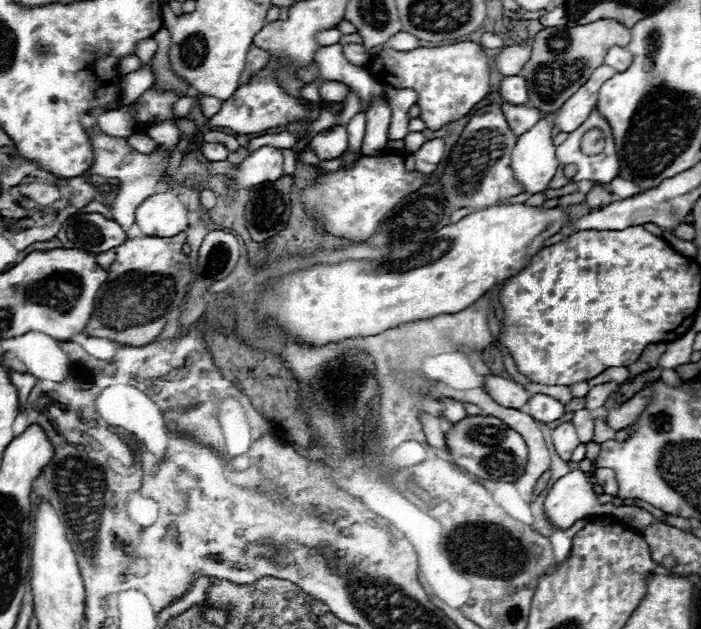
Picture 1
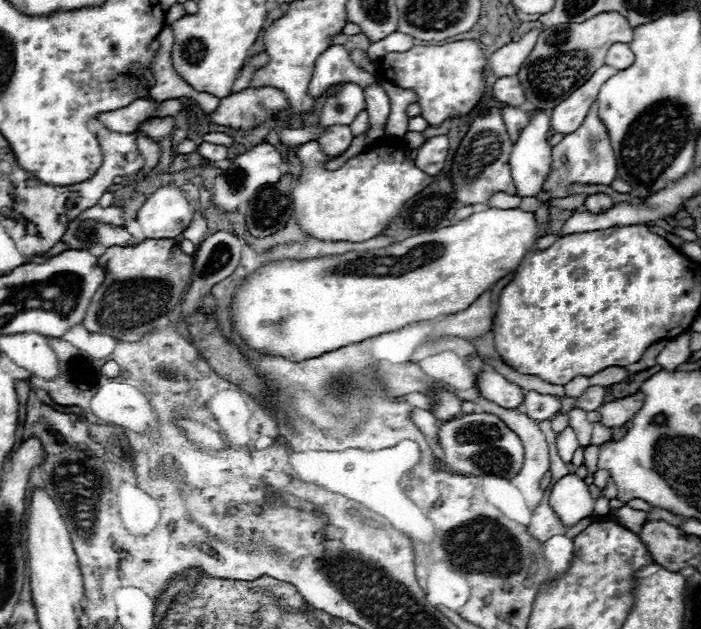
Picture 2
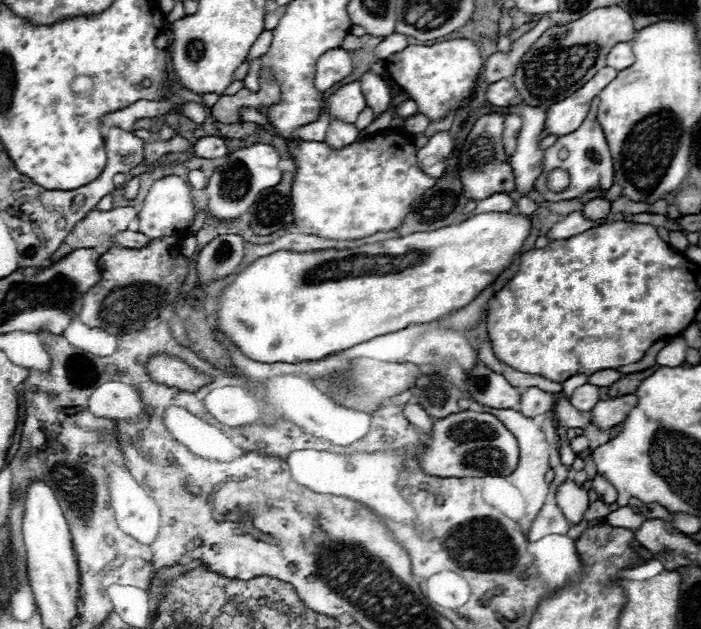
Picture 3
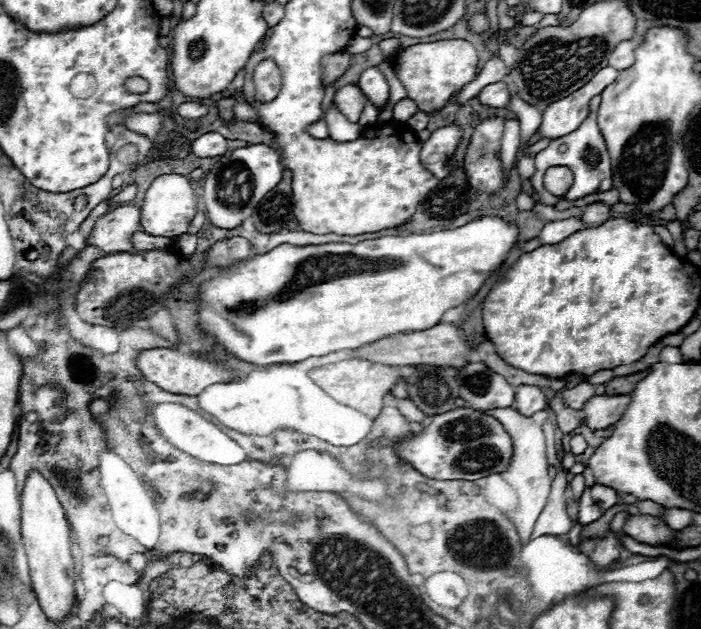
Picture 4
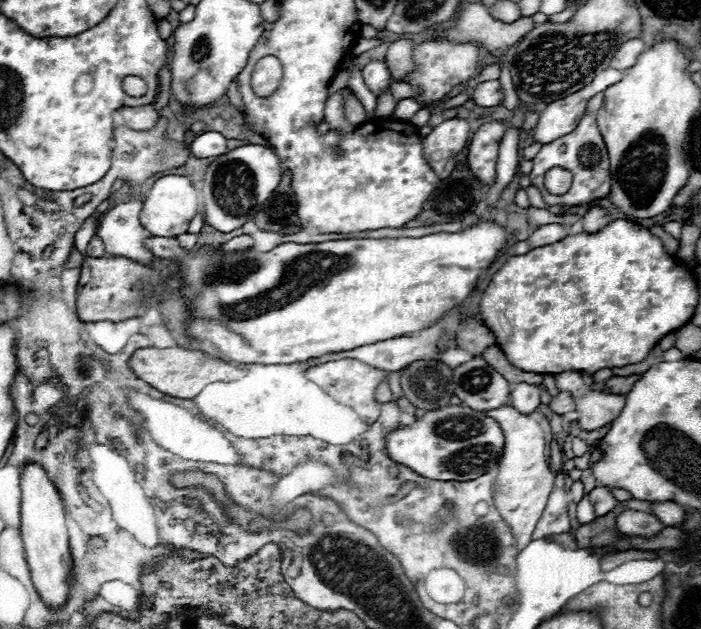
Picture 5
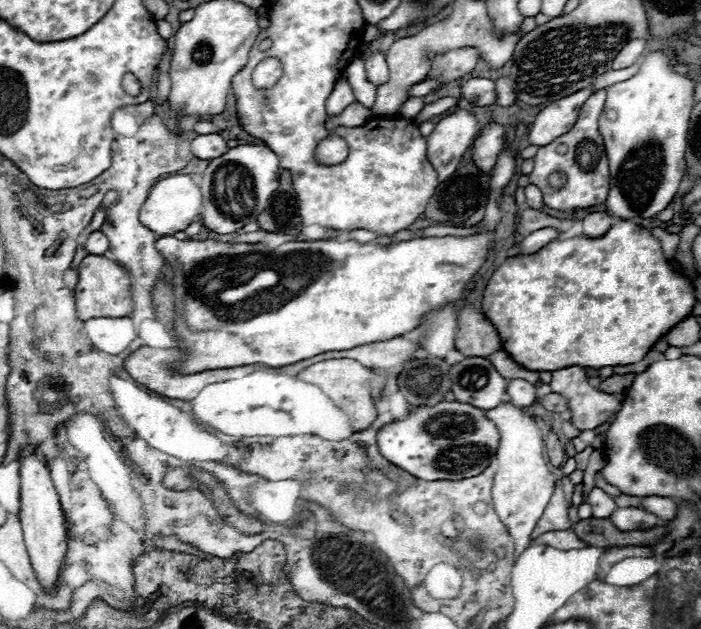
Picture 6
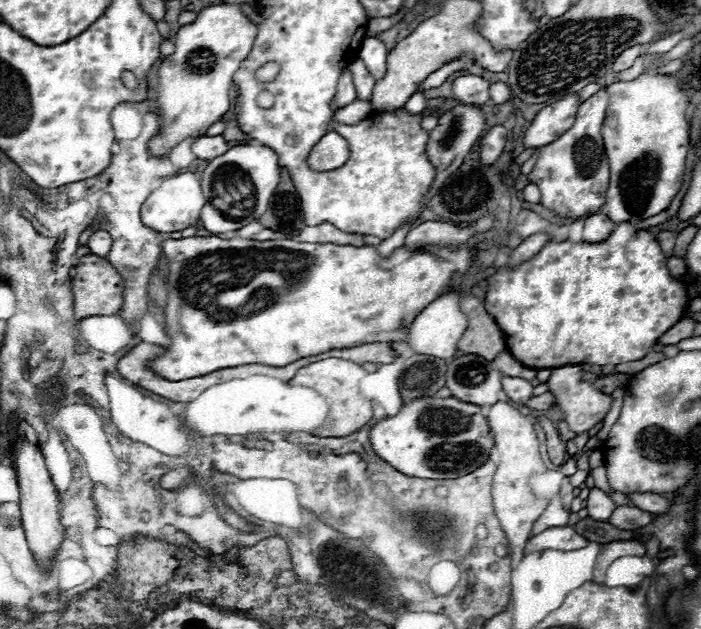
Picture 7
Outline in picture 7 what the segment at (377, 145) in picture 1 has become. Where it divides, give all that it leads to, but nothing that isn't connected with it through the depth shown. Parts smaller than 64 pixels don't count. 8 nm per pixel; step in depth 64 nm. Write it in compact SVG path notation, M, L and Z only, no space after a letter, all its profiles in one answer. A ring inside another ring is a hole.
M366 38L366 40L362 42L362 48L360 48L360 54L358 54L358 56L364 60L368 72L370 72L376 80L384 78L384 74L386 74L386 56L388 56L388 50L386 50L386 46L384 46L378 38Z

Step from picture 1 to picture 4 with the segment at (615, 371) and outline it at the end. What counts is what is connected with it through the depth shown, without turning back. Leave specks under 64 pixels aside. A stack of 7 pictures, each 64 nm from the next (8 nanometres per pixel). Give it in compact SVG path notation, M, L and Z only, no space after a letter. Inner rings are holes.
M598 370L596 374L592 374L592 376L588 378L588 382L594 384L594 386L598 386L598 384L606 384L606 382L610 382L610 380L614 380L614 378L616 378L616 374L614 374L612 370Z

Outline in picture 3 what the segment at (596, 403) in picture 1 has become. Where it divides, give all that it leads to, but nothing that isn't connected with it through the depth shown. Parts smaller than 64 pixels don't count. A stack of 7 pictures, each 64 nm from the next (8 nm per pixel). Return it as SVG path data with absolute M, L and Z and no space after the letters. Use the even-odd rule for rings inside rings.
M592 384L580 386L580 388L570 396L572 406L578 408L578 410L582 410L582 412L590 412L590 410L596 406L598 400L600 400L600 390L598 390L596 386L592 386Z

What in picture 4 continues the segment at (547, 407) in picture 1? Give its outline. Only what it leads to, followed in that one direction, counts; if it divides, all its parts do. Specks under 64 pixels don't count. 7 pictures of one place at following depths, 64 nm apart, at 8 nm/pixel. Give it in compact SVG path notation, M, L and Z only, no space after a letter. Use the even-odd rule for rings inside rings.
M518 386L516 388L516 410L524 416L532 416L540 410L544 410L546 404L546 392L538 386Z

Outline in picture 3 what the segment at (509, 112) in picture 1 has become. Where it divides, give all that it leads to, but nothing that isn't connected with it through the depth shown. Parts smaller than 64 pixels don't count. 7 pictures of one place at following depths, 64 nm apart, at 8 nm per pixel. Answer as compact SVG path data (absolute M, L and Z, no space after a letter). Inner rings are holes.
M508 114L504 116L504 148L508 150L508 156L516 148L516 138L522 126L522 118L518 114Z

